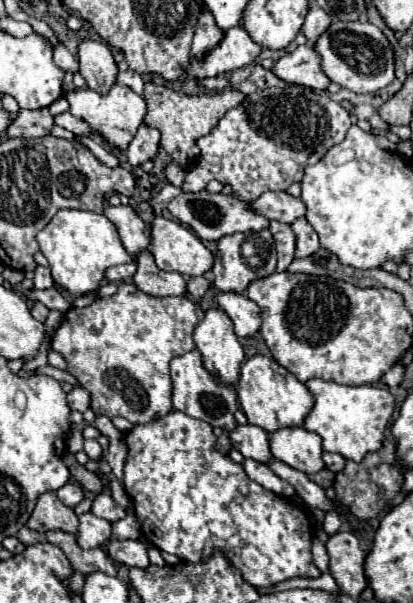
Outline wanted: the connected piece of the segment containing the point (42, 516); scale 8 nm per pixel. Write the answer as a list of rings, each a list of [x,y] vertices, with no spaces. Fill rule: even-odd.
[[[48,491],[38,497],[38,503],[28,519],[28,527],[40,531],[40,525],[44,531],[64,531],[64,533],[76,533],[78,531],[78,515],[72,507],[66,507],[54,491]]]

